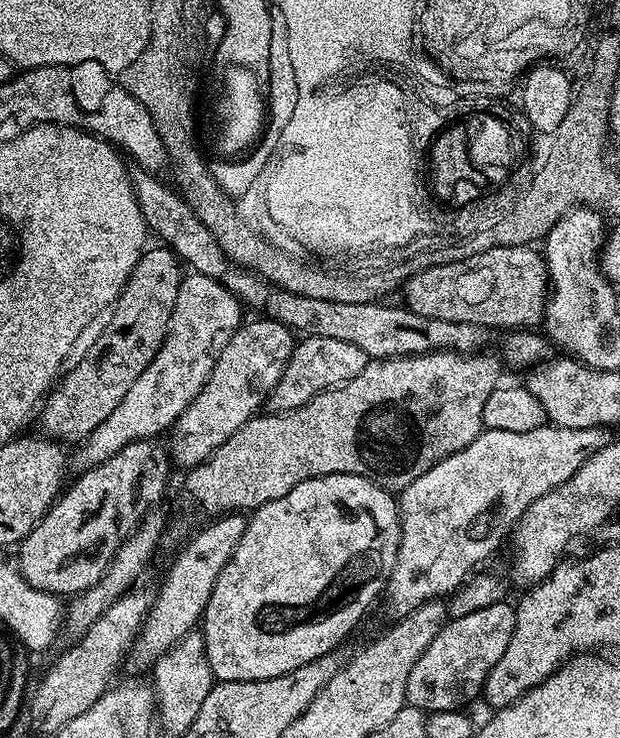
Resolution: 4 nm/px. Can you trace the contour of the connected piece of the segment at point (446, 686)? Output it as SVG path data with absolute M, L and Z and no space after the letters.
M508 602L486 606L457 620L449 619L434 642L426 646L422 658L414 662L414 670L410 670L410 678L406 682L407 703L425 714L460 710L468 706L464 704L483 693L490 670L498 658L506 654L506 646L510 646L510 638L514 634L515 621L515 607L511 603L508 605Z

